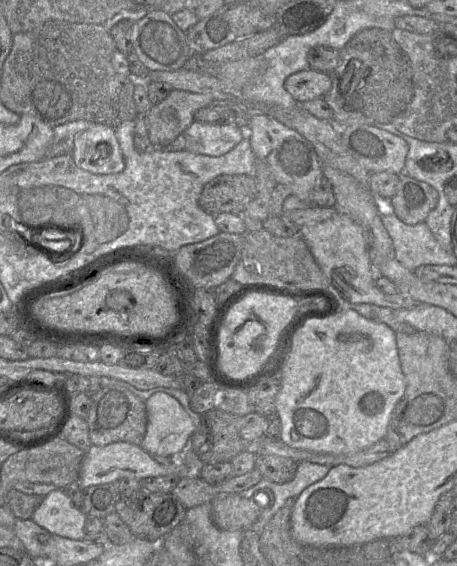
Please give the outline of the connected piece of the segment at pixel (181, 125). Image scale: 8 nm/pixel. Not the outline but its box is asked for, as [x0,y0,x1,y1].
[144,89,213,148]

